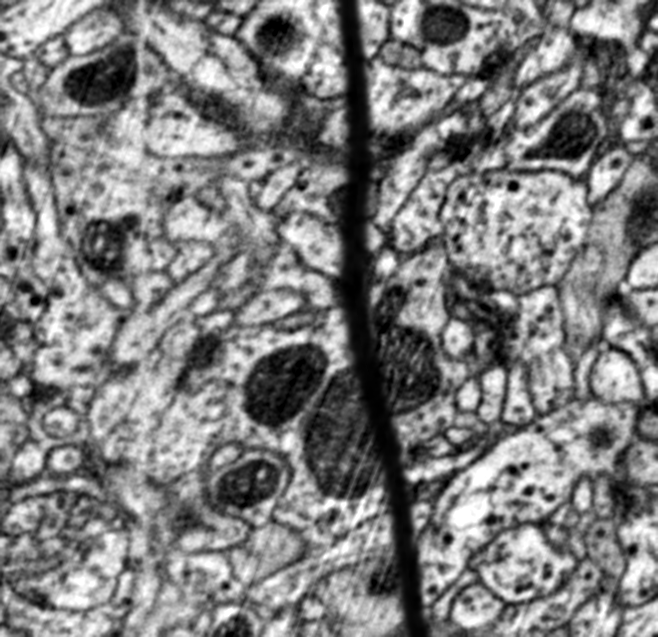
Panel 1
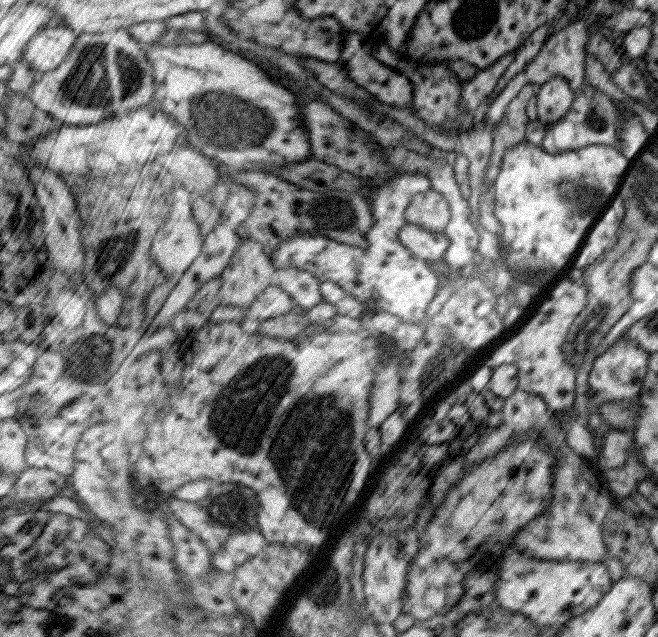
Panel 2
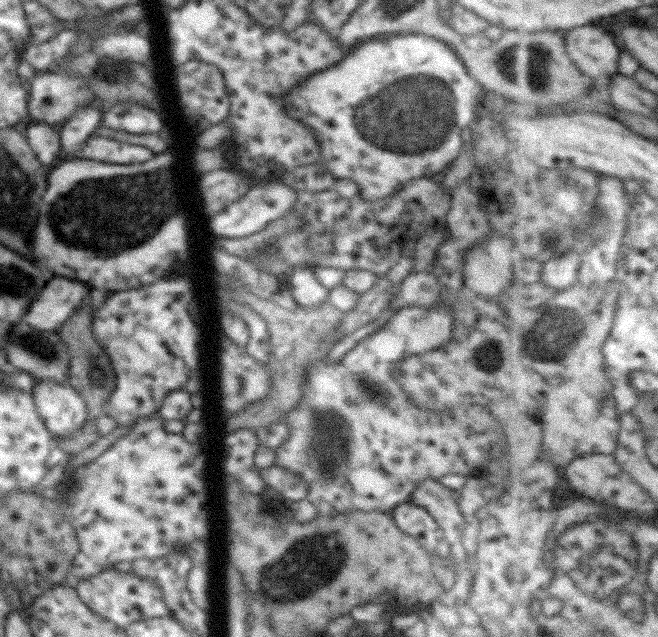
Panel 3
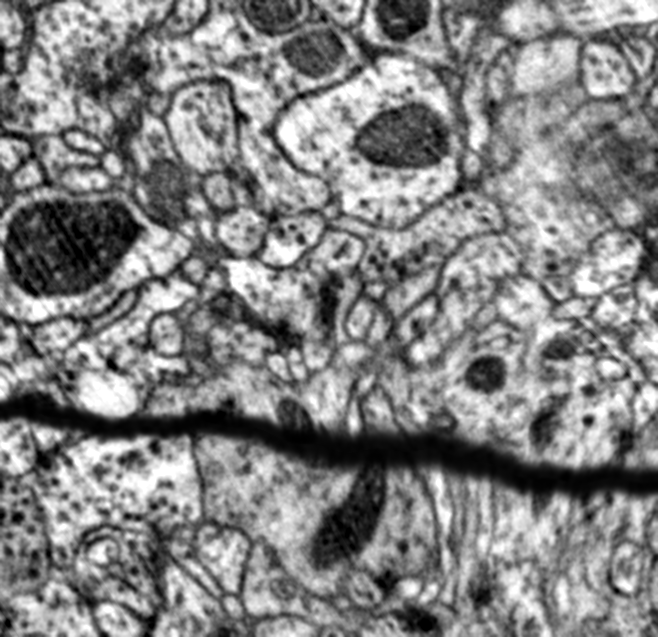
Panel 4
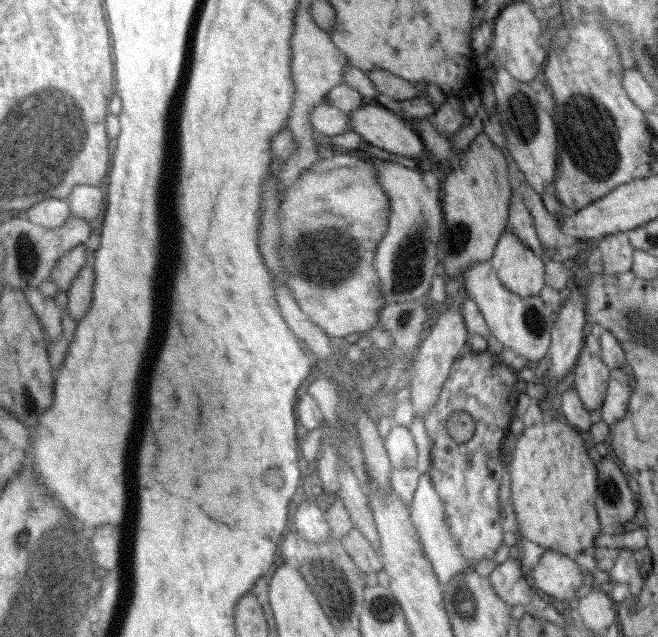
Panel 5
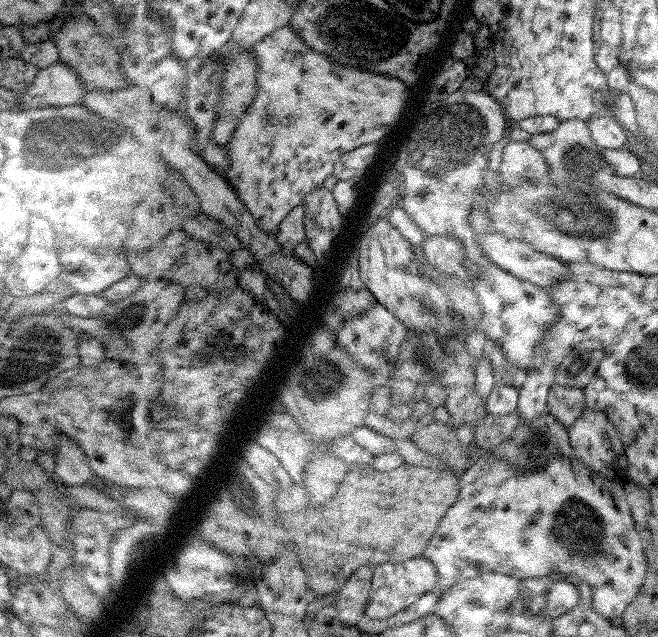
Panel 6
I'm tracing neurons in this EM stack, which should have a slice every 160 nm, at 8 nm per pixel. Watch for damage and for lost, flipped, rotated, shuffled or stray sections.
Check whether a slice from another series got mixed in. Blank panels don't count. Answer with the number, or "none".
5

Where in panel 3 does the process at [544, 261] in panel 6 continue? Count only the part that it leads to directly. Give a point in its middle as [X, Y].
[55, 303]

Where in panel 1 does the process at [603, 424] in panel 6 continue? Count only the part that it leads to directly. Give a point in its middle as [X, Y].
[615, 378]

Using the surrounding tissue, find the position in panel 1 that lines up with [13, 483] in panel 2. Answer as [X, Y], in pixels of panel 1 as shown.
[31, 465]

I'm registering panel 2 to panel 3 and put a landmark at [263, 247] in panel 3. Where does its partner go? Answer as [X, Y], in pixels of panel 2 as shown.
[387, 260]

